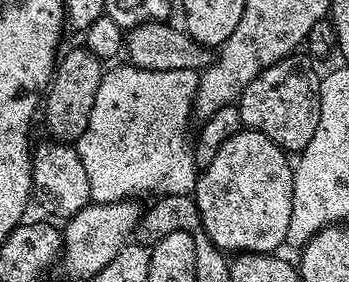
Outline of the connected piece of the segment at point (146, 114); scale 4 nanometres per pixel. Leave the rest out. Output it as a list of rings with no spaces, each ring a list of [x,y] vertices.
[[[124,63],[115,69],[107,68],[102,74],[102,82],[96,91],[96,103],[92,103],[92,115],[88,119],[88,127],[84,135],[76,143],[80,163],[84,163],[84,171],[88,174],[88,187],[90,188],[91,202],[99,205],[107,205],[113,201],[124,201],[127,199],[141,198],[141,193],[148,193],[152,189],[158,189],[165,183],[166,177],[174,173],[174,168],[178,165],[178,145],[186,141],[186,128],[190,125],[192,110],[194,107],[194,93],[198,89],[199,74],[195,70],[150,70],[140,69],[134,64]]]

